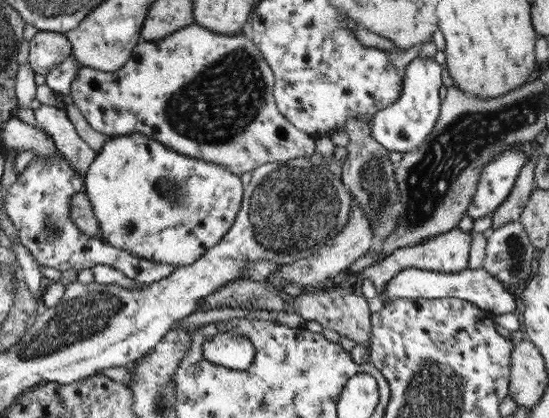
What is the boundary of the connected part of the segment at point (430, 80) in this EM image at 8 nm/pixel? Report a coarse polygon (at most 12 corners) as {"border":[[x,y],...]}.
{"border":[[417,56],[371,135],[409,152],[440,115],[441,64]]}

